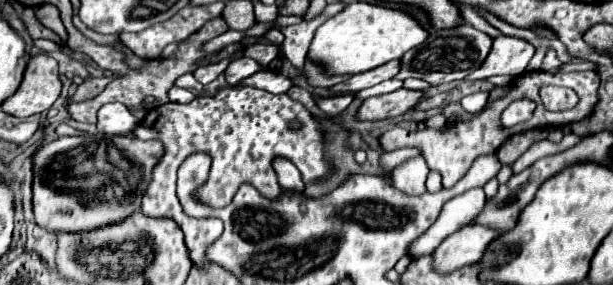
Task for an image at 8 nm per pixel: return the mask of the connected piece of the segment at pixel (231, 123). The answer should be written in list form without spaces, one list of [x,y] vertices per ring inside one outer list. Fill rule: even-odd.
[[[247,86],[223,88],[215,96],[197,96],[189,104],[169,102],[157,106],[135,128],[133,136],[139,140],[163,142],[165,154],[153,169],[151,186],[147,186],[143,194],[141,208],[147,216],[173,218],[181,226],[195,266],[203,266],[207,262],[203,256],[205,248],[221,236],[223,222],[219,218],[191,218],[183,212],[176,194],[177,168],[187,156],[193,152],[211,152],[211,172],[201,190],[201,200],[213,208],[227,206],[243,183],[255,186],[267,198],[277,198],[281,194],[281,186],[271,166],[275,156],[289,158],[301,170],[305,182],[319,180],[327,174],[327,162],[323,162],[323,136],[319,132],[319,124],[309,116],[305,106],[291,100],[287,94],[271,94]],[[293,122],[301,128],[291,128]]]

